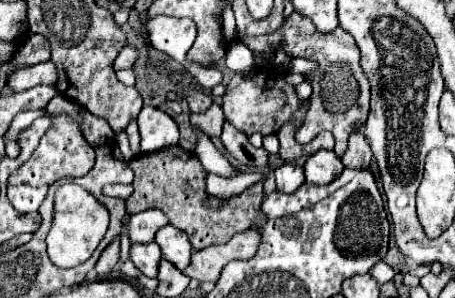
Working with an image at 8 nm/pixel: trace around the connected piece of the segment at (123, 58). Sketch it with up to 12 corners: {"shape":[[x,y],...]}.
{"shape":[[124,47],[114,61],[114,69],[130,69],[138,59],[134,47]]}

